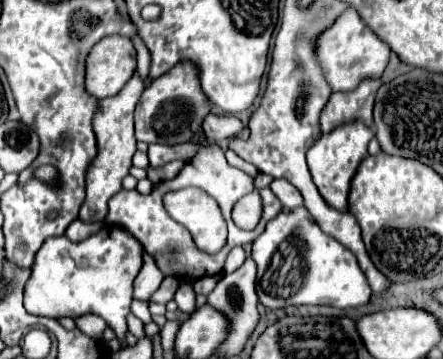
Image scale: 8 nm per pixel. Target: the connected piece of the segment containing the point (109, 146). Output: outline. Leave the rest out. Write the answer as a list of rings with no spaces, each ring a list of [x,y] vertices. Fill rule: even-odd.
[[[135,71],[133,77],[125,83],[125,87],[115,97],[97,101],[97,111],[93,117],[93,131],[97,135],[99,151],[87,171],[87,197],[79,211],[79,219],[83,223],[101,223],[105,219],[109,199],[123,189],[121,181],[129,173],[131,157],[137,151],[137,140],[133,135],[133,111],[135,111],[143,89],[145,89],[145,81]]]

